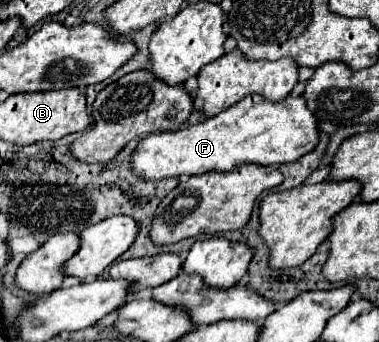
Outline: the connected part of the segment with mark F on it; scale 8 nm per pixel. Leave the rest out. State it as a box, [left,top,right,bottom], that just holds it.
[129,95,317,181]

